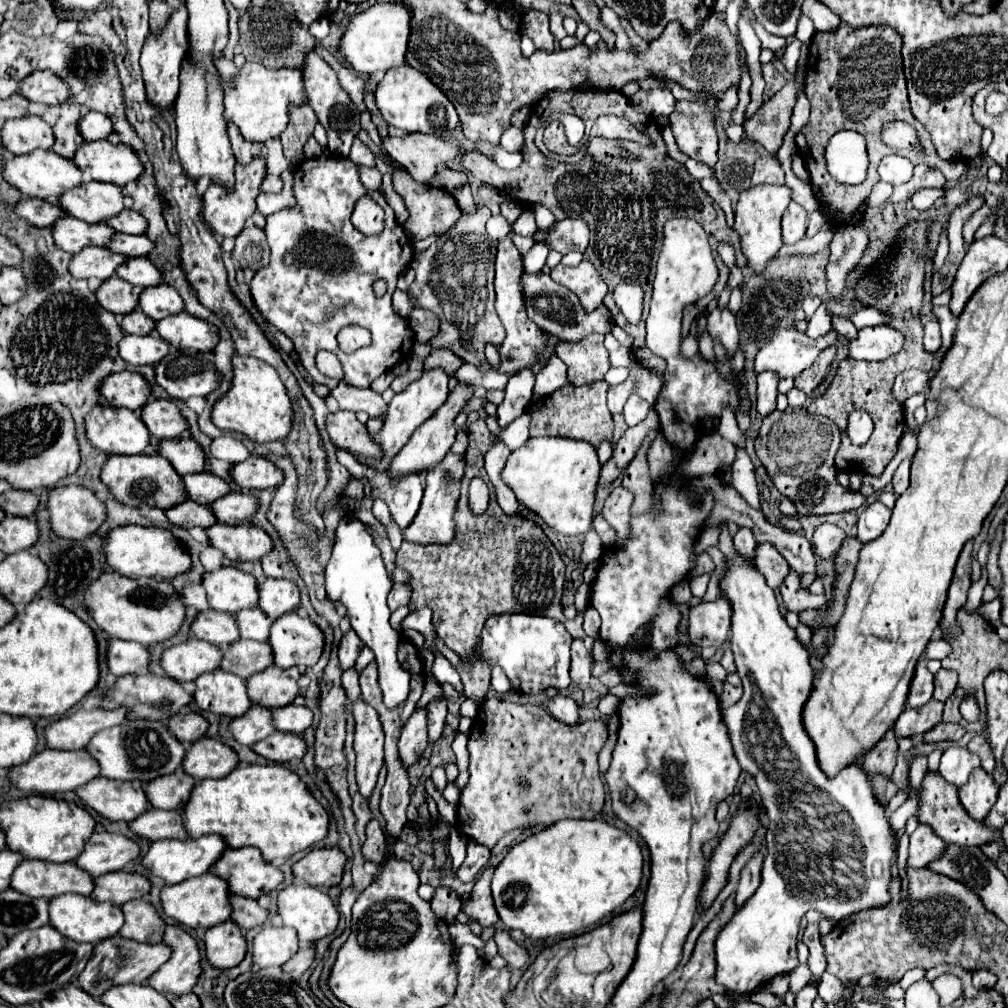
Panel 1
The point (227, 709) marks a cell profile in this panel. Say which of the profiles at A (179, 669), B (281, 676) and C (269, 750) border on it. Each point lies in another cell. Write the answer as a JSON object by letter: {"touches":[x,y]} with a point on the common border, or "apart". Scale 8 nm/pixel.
{"A":{"touches":[206,673]},"B":{"touches":[247,693]},"C":"apart"}

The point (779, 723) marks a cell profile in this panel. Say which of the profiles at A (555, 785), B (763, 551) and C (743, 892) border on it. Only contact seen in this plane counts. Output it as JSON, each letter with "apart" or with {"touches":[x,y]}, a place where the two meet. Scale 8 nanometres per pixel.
{"A":"apart","B":{"touches":[760,571]},"C":{"touches":[759,884]}}

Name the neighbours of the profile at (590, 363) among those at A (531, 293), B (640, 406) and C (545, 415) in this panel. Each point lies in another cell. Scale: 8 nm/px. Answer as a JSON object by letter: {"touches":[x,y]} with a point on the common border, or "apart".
{"A":{"touches":[580,339]},"B":"apart","C":{"touches":[586,383]}}

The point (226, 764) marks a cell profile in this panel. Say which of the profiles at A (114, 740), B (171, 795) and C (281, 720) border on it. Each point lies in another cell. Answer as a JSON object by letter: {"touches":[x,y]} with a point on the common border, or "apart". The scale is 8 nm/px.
{"A":{"touches":[183,756]},"B":{"touches":[188,774]},"C":"apart"}

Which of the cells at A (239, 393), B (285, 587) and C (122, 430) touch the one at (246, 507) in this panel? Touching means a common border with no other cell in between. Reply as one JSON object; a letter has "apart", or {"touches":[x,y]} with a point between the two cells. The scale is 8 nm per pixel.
{"A":"apart","B":"apart","C":"apart"}

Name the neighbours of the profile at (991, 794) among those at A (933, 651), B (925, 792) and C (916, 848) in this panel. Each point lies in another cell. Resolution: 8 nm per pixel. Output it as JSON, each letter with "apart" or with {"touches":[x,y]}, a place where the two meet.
{"A":"apart","B":{"touches":[965,809]},"C":"apart"}

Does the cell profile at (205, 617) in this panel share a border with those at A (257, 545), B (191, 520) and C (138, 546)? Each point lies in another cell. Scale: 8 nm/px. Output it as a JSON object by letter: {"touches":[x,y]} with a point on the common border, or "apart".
{"A":"apart","B":"apart","C":"apart"}

